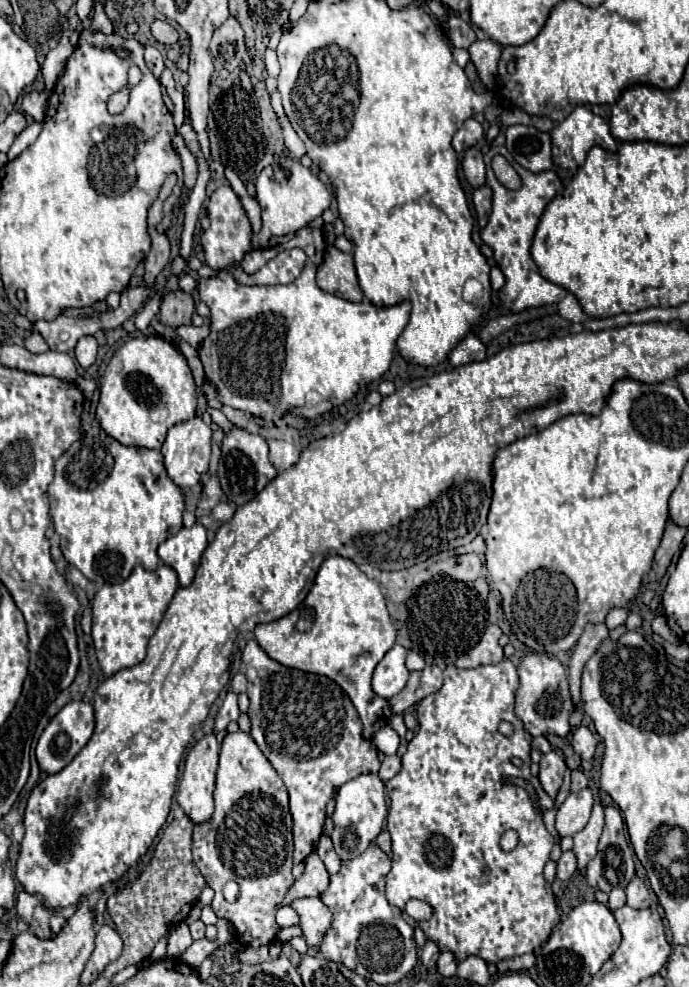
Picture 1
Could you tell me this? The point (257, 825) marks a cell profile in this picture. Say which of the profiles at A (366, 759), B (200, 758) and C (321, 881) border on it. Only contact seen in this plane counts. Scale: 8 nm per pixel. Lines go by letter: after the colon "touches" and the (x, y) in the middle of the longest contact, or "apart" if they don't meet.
A: touches (285, 786)
B: touches (213, 790)
C: touches (287, 892)

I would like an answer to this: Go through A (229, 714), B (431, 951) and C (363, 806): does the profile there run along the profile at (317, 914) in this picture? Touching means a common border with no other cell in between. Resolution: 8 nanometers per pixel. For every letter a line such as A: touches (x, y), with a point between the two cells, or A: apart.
A: apart
B: apart
C: apart

